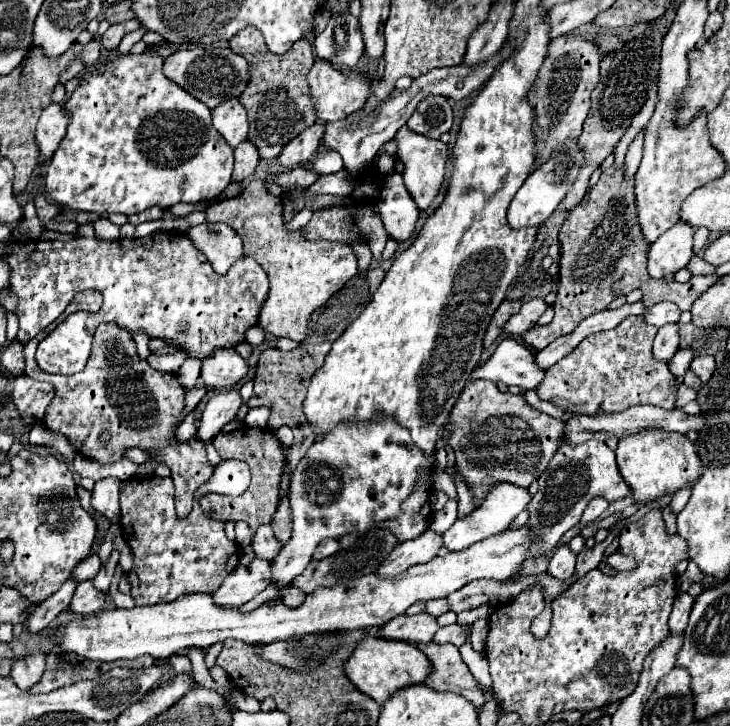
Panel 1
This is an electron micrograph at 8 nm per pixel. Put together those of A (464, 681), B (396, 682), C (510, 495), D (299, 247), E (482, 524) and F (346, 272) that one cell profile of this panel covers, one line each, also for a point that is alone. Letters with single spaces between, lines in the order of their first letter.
A
B
C E
D F

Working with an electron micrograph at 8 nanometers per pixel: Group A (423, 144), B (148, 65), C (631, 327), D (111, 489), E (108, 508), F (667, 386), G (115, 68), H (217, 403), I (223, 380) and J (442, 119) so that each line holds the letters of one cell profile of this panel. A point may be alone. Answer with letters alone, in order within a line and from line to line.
A
B G
C F
D E
H
I
J

